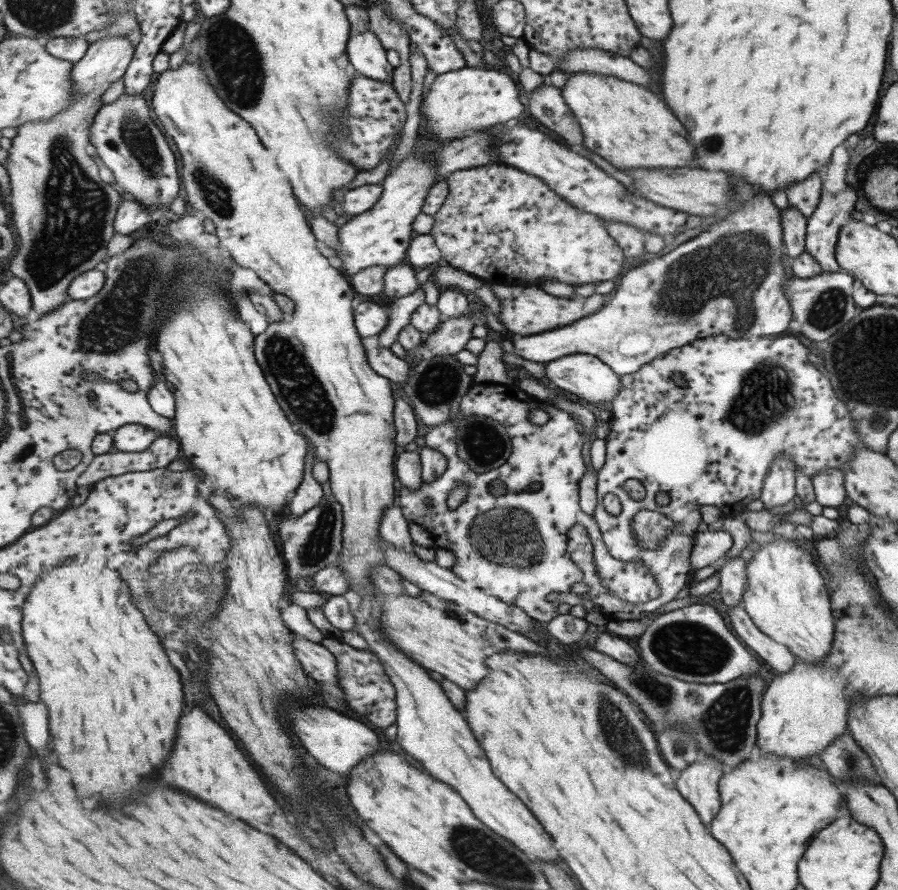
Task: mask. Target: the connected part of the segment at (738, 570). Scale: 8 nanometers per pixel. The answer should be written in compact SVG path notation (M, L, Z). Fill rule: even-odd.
M729 557L720 567L716 569L718 578L719 598L725 605L741 605L741 595L745 586L746 562L740 557Z

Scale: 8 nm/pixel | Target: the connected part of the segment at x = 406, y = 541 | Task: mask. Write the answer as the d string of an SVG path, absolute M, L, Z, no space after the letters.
M392 504L380 519L380 536L393 543L398 549L414 553L415 542L412 539L410 524L402 512L402 507Z

